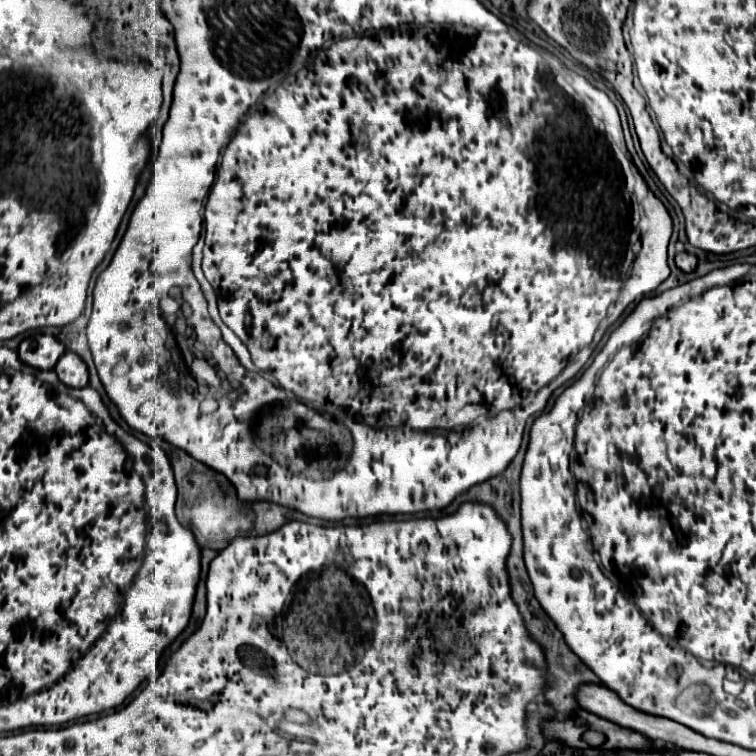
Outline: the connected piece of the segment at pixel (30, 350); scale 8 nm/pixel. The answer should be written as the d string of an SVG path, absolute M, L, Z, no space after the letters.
M44 333L26 337L18 347L18 355L22 363L36 369L44 369L44 371L54 369L56 361L62 357L64 351L66 347L60 339L52 335L44 335Z

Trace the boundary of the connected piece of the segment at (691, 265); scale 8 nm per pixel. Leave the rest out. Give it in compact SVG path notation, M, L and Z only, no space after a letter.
M678 253L676 255L676 265L678 269L682 269L684 273L692 273L696 269L696 257L690 253Z

